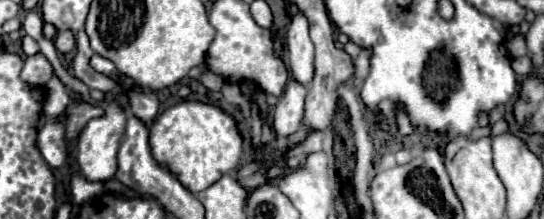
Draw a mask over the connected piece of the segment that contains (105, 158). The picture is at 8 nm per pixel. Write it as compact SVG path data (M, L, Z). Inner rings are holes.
M110 101L110 105L104 111L106 111L104 117L92 119L78 139L76 165L86 181L110 181L116 175L116 153L120 147L120 137L124 133L126 117L122 113L122 107L116 101Z

